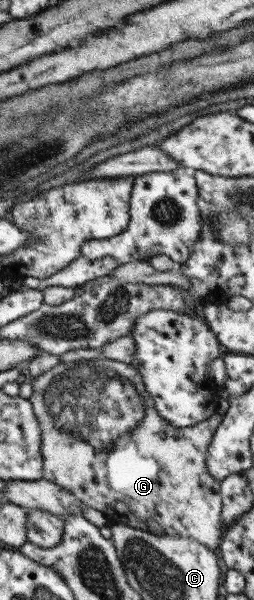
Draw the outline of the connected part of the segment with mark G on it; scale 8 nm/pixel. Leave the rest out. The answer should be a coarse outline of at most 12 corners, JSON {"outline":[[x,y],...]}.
{"outline":[[130,363],[29,381],[43,479],[212,551],[222,415],[183,429]]}

